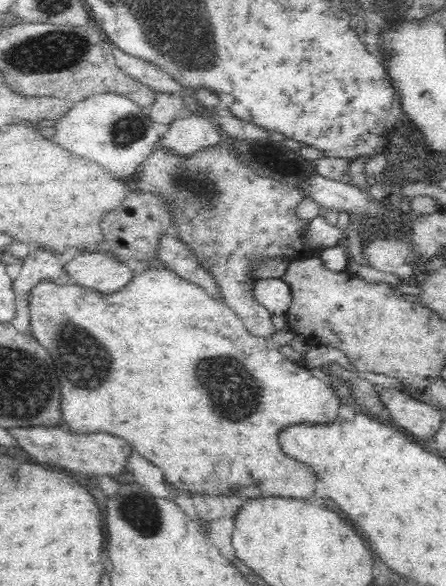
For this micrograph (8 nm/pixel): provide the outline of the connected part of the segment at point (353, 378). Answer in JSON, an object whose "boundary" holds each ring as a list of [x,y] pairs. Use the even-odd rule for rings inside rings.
{"boundary":[[[332,365],[329,372],[345,378],[349,384],[356,403],[365,410],[369,416],[375,416],[382,410],[385,410],[385,405],[381,402],[380,394],[375,391],[375,385],[359,376],[359,372],[351,372],[344,369],[341,365]]]}

